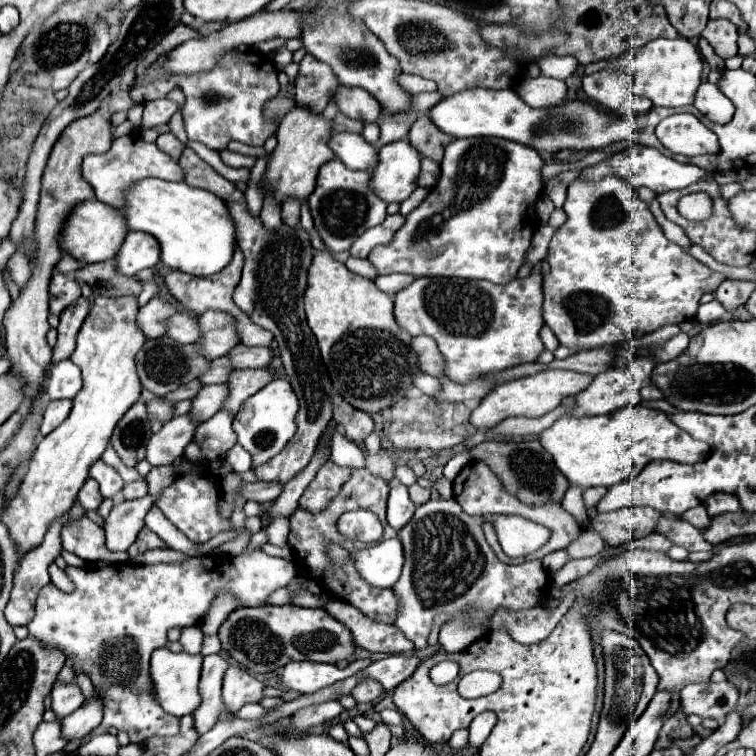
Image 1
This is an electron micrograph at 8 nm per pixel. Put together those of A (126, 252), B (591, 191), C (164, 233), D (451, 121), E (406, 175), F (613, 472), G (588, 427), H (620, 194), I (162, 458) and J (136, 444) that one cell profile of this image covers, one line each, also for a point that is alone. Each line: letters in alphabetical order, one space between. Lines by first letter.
A
B H
C
D
E
F G
I
J

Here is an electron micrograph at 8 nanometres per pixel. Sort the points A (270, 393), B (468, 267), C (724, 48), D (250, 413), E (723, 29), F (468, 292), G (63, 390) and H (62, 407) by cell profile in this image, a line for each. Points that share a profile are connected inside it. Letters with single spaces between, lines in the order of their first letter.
A D
B
C E
F
G
H

